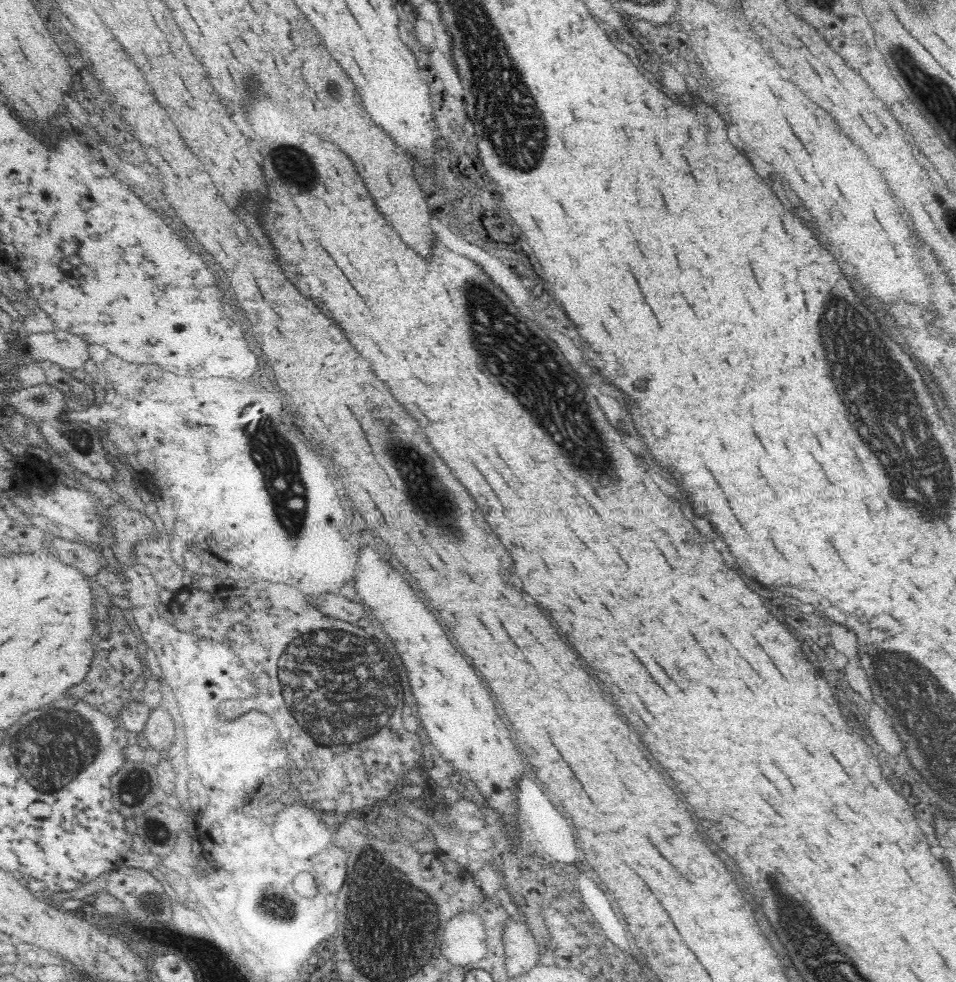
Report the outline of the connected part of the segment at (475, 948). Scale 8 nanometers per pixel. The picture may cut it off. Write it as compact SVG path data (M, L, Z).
M460 910L442 931L441 954L456 966L476 964L486 954L486 935L480 915Z

